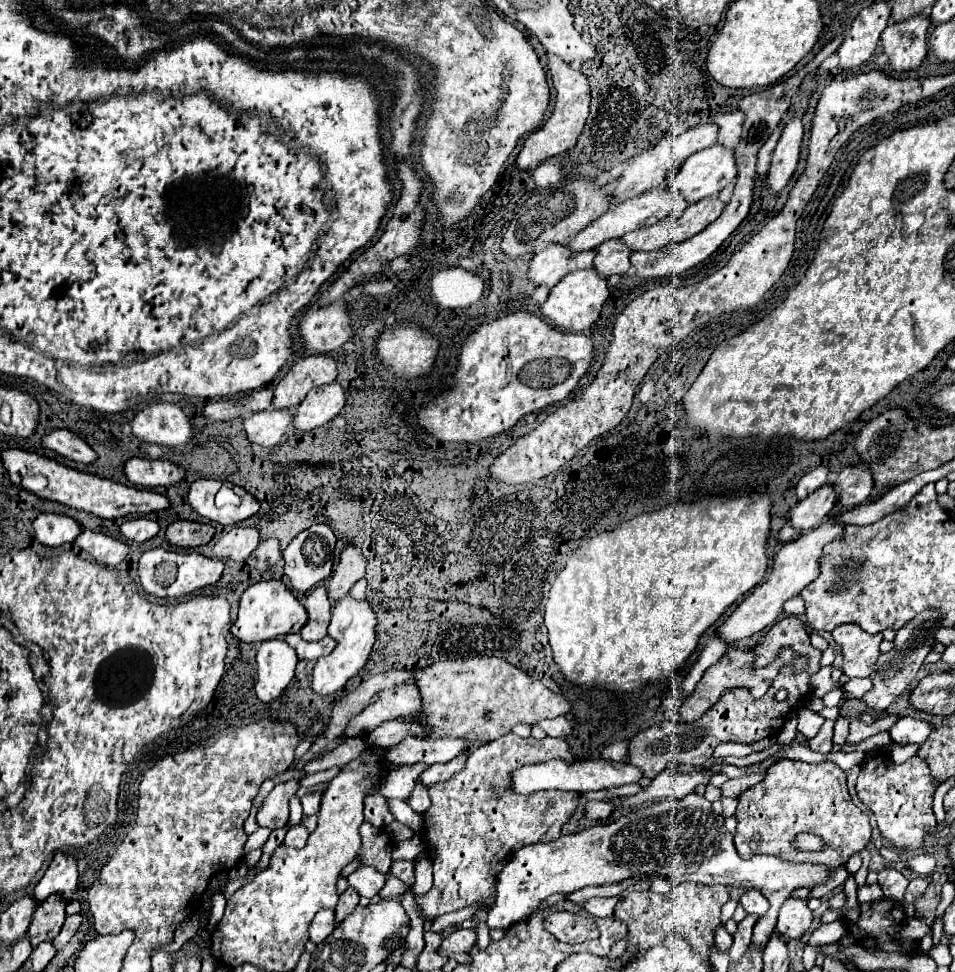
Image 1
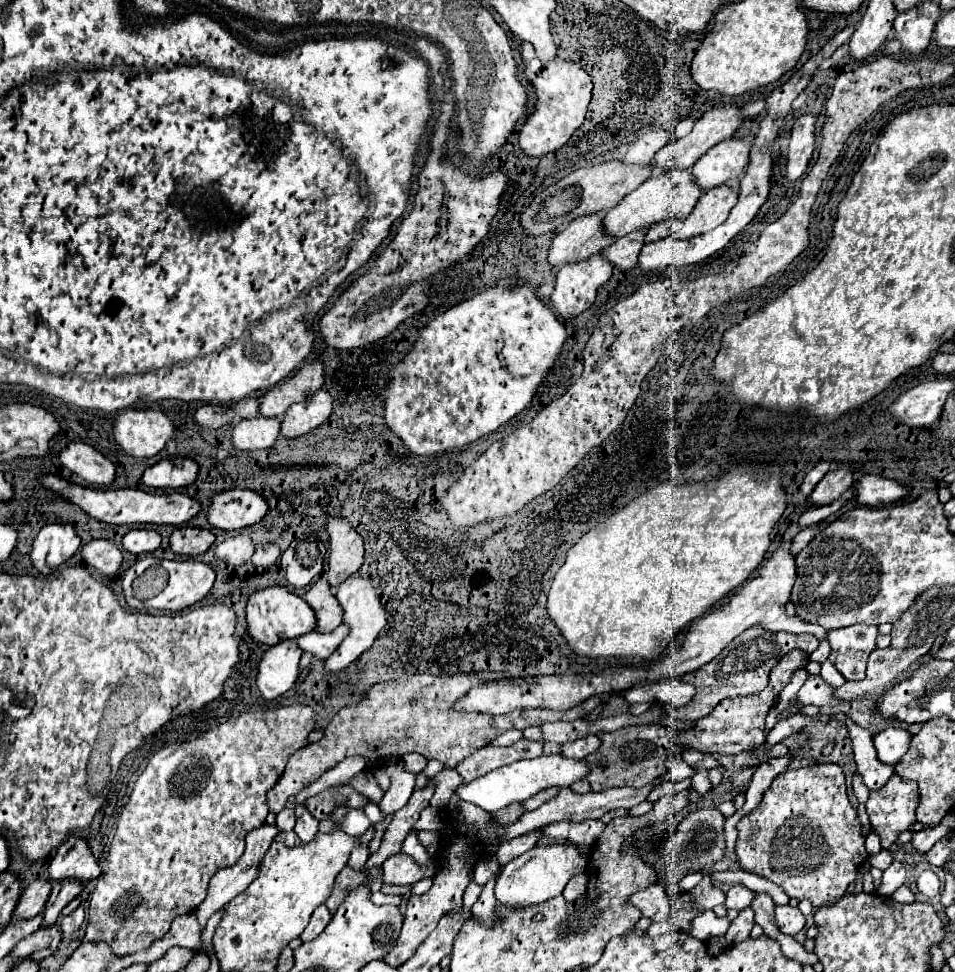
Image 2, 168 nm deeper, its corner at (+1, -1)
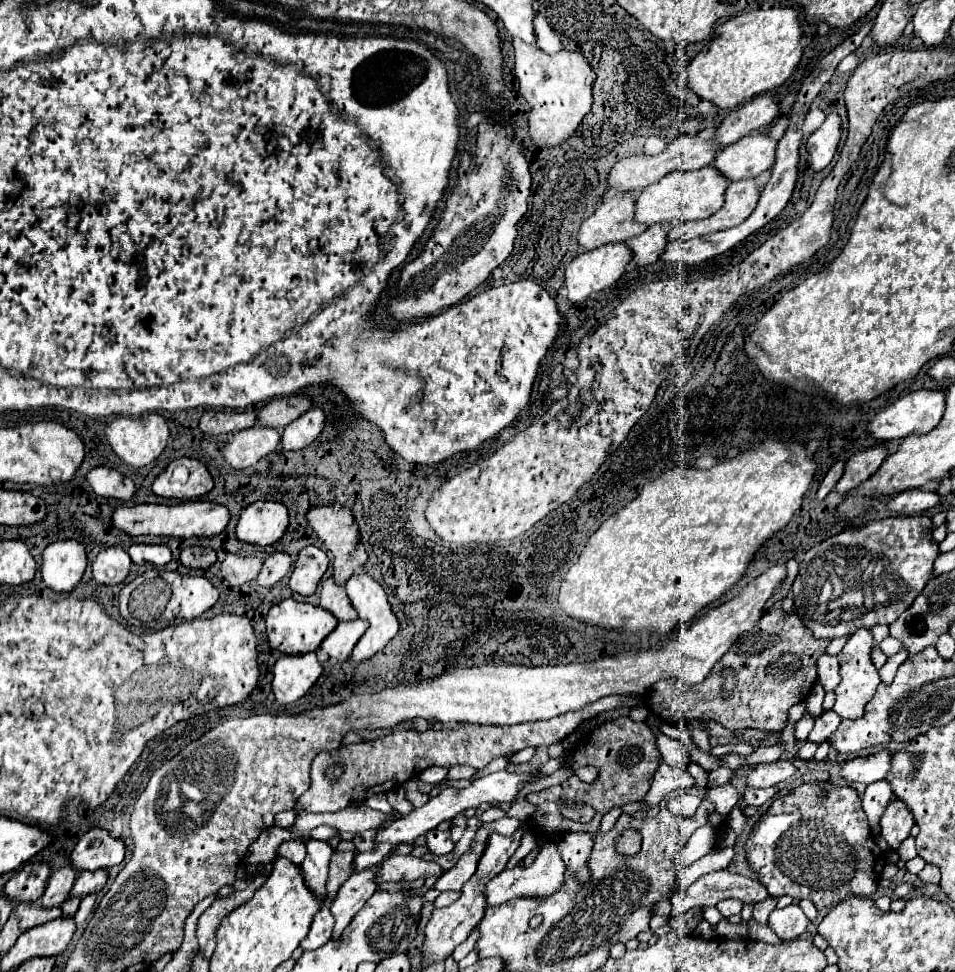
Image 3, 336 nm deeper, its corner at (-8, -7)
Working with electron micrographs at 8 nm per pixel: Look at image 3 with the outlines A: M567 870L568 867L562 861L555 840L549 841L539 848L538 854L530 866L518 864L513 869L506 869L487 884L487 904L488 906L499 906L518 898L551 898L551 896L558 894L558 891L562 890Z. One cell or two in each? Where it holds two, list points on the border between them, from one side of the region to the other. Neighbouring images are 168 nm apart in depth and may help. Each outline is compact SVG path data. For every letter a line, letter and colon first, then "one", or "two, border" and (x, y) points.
A: one

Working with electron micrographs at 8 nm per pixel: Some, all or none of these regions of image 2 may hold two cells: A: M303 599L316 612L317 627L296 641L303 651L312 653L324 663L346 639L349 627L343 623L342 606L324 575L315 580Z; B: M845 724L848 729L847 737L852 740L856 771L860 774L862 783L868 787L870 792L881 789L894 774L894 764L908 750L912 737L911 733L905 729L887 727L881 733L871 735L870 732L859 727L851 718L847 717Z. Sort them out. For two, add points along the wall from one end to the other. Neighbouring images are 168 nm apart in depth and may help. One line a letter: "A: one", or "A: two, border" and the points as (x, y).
A: two, border (342, 623), (327, 632), (315, 628)
B: two, border (873, 735), (871, 743), (876, 757), (882, 763), (893, 766)

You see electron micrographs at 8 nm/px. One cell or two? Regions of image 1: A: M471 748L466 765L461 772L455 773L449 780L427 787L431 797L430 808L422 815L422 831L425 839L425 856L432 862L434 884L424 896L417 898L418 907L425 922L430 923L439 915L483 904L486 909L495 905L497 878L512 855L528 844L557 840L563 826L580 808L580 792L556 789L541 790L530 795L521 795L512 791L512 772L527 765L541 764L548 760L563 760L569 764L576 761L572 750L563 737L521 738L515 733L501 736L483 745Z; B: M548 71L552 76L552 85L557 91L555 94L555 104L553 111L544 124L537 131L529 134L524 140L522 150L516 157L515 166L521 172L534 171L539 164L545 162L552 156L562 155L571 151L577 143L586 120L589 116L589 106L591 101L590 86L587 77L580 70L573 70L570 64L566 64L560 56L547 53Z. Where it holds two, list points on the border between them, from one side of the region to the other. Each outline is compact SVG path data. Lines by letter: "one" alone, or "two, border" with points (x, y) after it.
A: one
B: one

